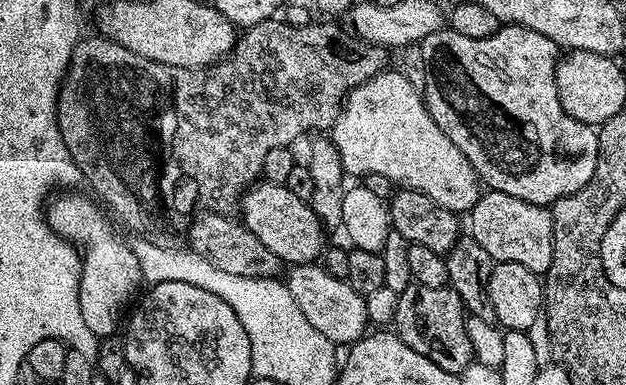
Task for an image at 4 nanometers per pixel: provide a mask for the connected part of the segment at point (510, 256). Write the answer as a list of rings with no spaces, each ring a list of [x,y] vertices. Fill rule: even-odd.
[[[491,189],[483,192],[485,195],[477,201],[472,207],[472,231],[470,231],[471,238],[478,241],[478,245],[482,245],[482,249],[486,249],[486,253],[490,253],[490,257],[496,263],[517,263],[518,265],[526,265],[526,269],[530,269],[535,275],[541,277],[547,275],[550,269],[550,261],[552,260],[552,254],[554,253],[554,225],[552,224],[552,213],[548,207],[539,207],[533,203],[527,203],[526,201],[518,201],[518,197],[510,197],[510,193],[502,193],[501,191],[493,191]]]

